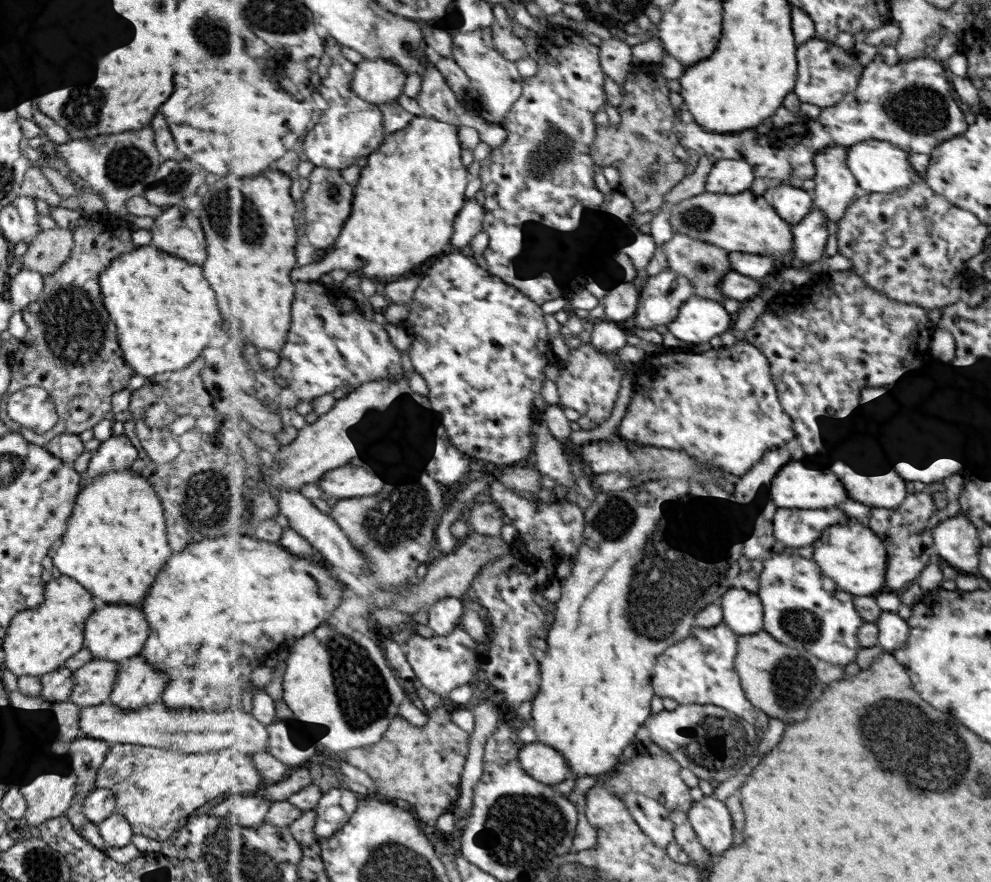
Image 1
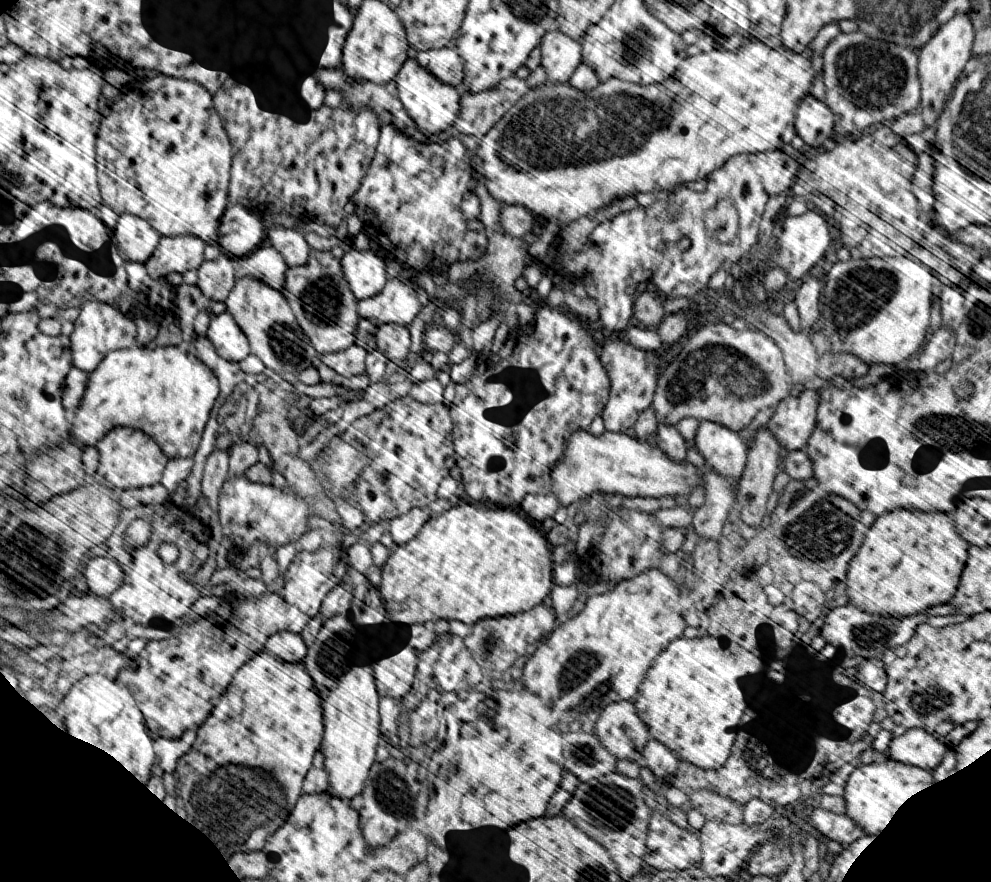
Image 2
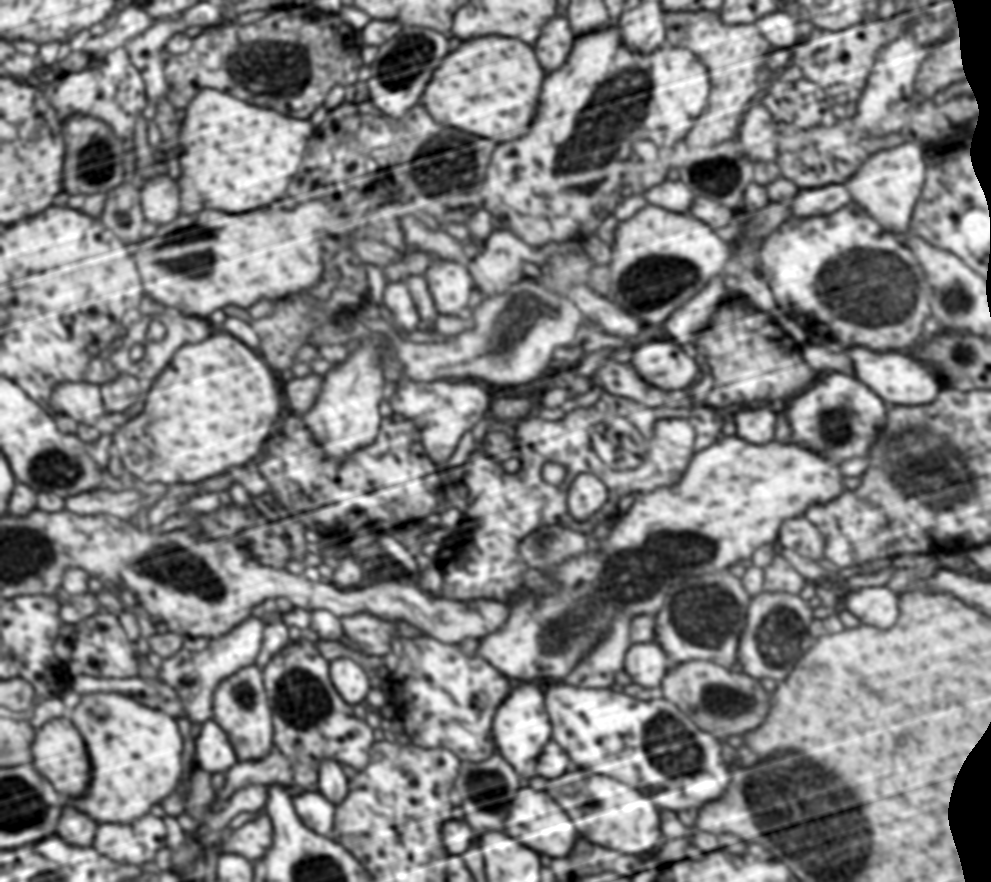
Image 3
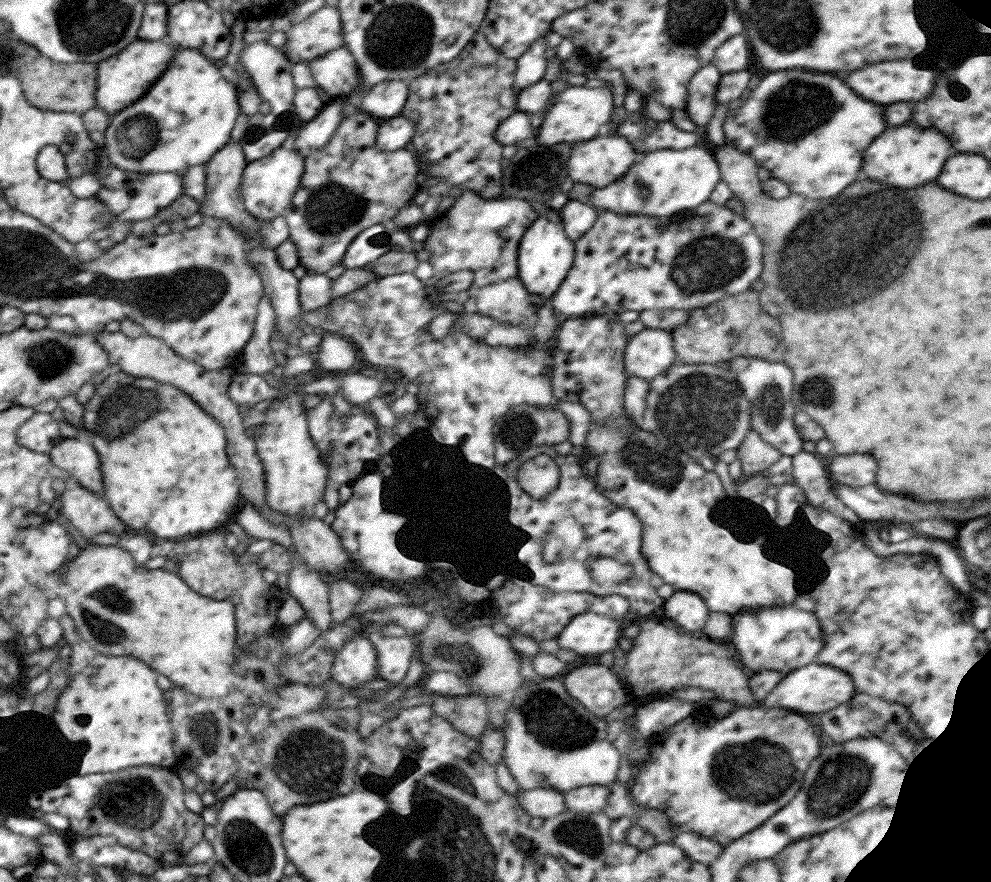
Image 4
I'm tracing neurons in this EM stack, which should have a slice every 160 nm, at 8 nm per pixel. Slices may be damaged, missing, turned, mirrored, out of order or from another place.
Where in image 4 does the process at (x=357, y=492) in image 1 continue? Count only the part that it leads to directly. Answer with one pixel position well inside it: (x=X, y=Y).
(x=355, y=663)

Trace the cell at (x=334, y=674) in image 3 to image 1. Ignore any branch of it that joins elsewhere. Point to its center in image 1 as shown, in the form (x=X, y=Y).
(x=701, y=320)

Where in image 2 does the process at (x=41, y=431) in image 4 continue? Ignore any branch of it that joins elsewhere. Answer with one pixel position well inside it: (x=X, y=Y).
(x=393, y=668)

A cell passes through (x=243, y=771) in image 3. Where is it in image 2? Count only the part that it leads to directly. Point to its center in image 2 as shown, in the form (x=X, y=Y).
(x=264, y=261)

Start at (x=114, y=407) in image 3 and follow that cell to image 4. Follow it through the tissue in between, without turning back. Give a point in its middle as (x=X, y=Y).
(x=79, y=457)

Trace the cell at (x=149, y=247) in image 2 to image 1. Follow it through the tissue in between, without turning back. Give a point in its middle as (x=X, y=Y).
(x=881, y=168)

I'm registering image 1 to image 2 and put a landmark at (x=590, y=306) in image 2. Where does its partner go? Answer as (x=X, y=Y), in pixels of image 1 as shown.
(x=523, y=475)

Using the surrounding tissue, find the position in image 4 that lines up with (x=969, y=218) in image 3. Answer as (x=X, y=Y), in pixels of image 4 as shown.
(x=829, y=863)

